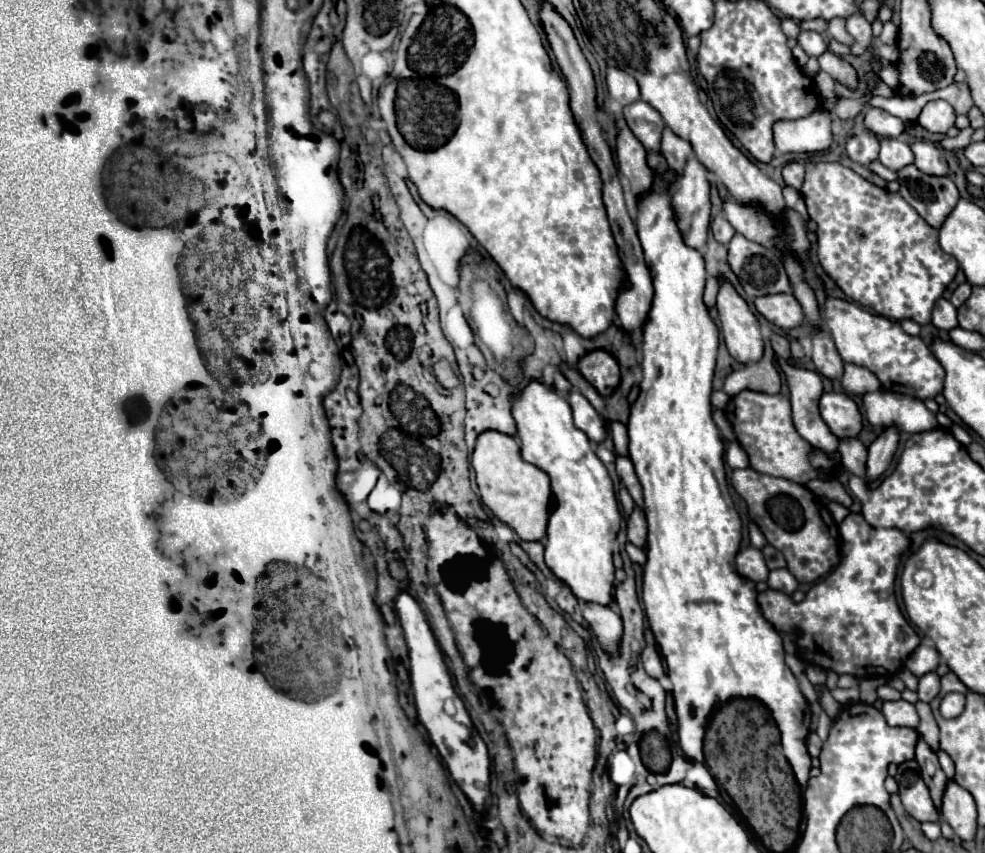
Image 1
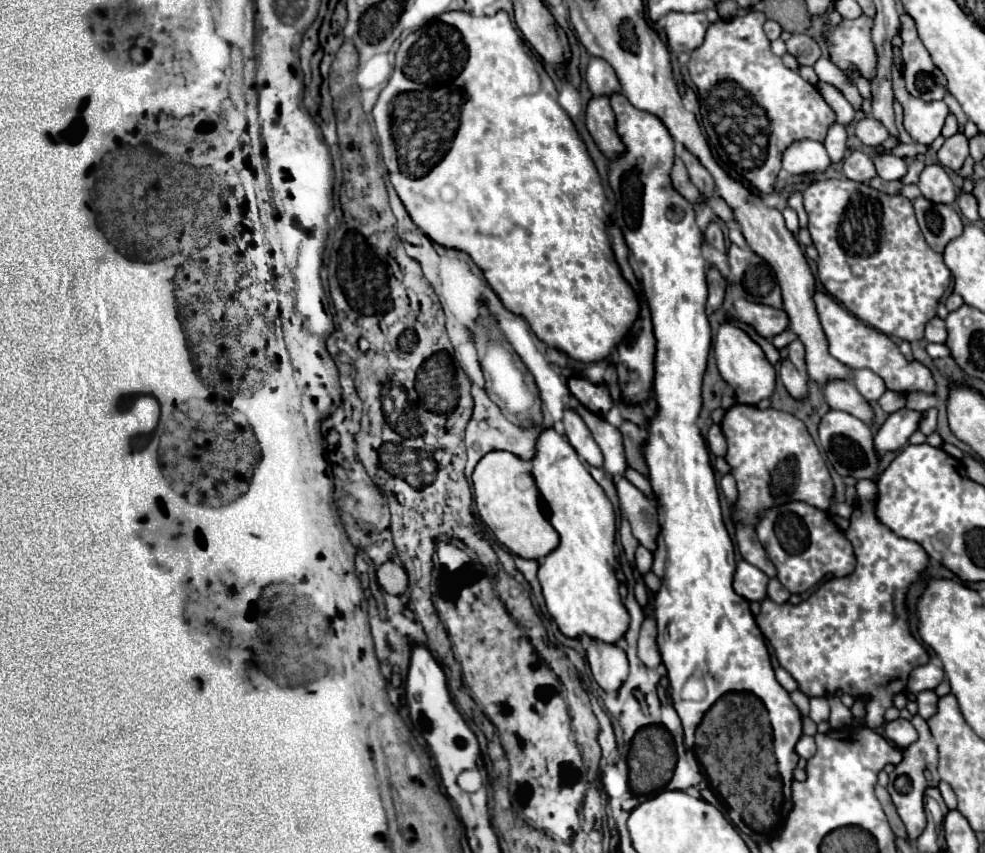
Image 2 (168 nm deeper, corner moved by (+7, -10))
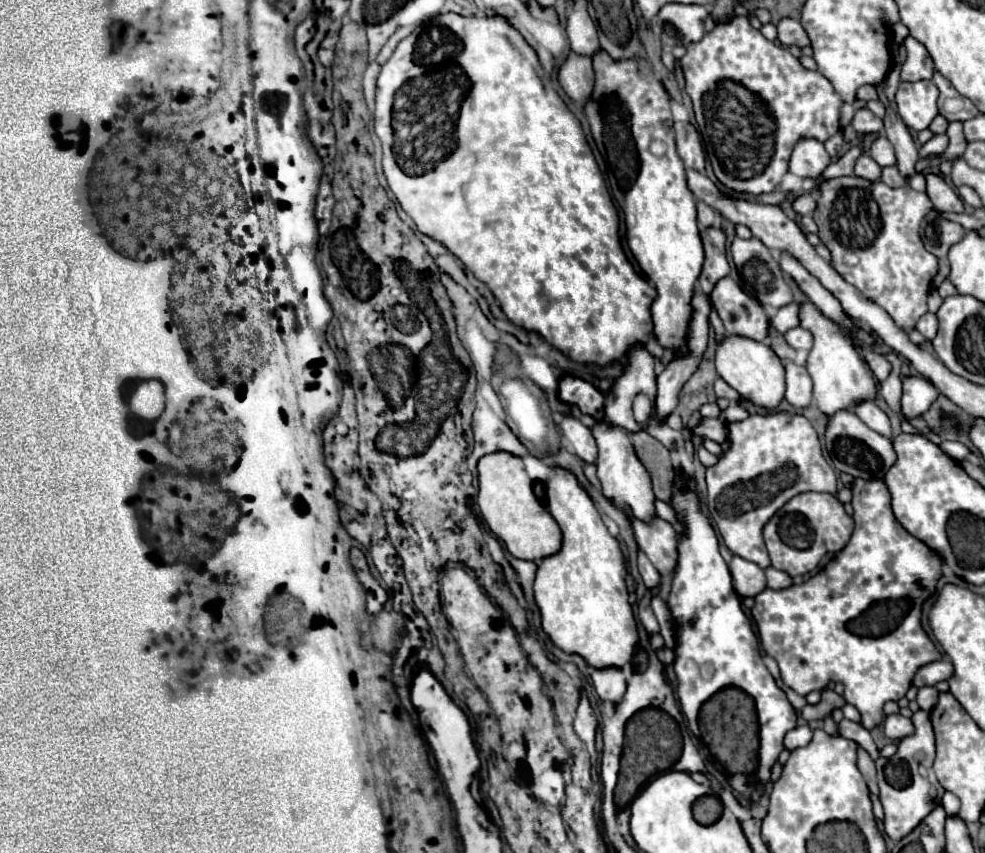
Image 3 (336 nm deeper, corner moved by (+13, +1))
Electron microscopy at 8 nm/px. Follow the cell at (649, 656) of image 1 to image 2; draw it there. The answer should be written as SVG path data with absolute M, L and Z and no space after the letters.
M647 617L641 625L641 633L639 633L639 647L637 647L637 655L639 659L645 663L647 669L655 669L657 665L661 665L661 655L655 643L657 637L657 627L653 617Z

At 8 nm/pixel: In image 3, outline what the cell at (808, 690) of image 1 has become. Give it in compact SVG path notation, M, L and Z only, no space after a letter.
M779 680L777 684L779 684L779 688L781 688L781 690L787 694L787 698L789 698L789 702L791 702L791 706L793 706L797 712L799 712L799 710L801 710L801 708L807 704L803 696L799 696L799 694L797 694L797 692L793 692L791 688L787 688L787 686L785 686L781 680Z

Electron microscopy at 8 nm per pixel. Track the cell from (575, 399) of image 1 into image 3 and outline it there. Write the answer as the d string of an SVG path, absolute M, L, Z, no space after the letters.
M567 416L563 422L561 422L561 430L565 434L565 438L569 440L569 444L573 446L575 454L587 462L587 464L593 464L595 462L595 438L591 436L591 430L585 428L577 418L573 416Z

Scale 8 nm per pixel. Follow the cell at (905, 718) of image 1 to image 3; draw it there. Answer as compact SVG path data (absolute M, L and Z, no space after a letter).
M891 714L885 718L883 722L885 728L885 736L891 740L901 740L903 736L909 736L915 732L915 726L909 718L903 718L901 714Z

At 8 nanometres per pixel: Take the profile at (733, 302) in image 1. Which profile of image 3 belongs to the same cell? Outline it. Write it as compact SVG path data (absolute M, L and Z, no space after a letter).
M727 336L719 346L715 354L715 366L717 374L733 386L739 394L741 400L749 400L759 408L765 410L775 410L781 400L785 398L785 368L779 360L779 356L763 342L755 342L749 338L739 338L739 336Z

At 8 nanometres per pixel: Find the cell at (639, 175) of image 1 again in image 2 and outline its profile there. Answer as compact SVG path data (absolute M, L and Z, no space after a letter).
M593 97L587 105L587 129L597 141L599 149L607 153L609 161L615 161L625 153L625 145L617 135L617 121L609 103L609 97Z

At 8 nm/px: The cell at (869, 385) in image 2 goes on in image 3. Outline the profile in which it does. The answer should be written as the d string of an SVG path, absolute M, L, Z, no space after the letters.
M865 352L865 362L867 362L871 374L873 374L879 382L883 382L883 380L889 376L889 372L891 372L889 360L887 360L885 356L877 354L877 352Z

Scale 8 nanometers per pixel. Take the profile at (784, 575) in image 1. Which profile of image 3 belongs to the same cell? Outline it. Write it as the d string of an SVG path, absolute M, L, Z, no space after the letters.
M769 566L765 570L765 576L767 576L767 588L773 588L773 590L789 588L793 584L793 580L791 580L789 574L785 574L785 572L781 572L781 570L773 568L773 566Z

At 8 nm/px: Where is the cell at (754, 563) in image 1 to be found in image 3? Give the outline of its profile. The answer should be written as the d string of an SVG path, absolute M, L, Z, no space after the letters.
M733 556L733 560L729 562L729 570L733 576L733 588L739 596L751 596L755 598L759 592L763 592L767 588L767 580L765 580L765 572L739 556Z

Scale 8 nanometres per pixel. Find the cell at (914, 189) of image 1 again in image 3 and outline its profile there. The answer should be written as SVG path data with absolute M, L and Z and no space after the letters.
M937 210L927 214L921 222L921 240L927 252L935 254L939 260L947 258L947 252L953 244L963 240L965 230L957 222L947 222L939 216Z

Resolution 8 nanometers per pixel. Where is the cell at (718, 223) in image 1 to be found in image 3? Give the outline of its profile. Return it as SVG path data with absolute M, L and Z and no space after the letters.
M697 202L697 220L701 226L713 226L713 220L715 220L713 208L709 208L703 202Z

